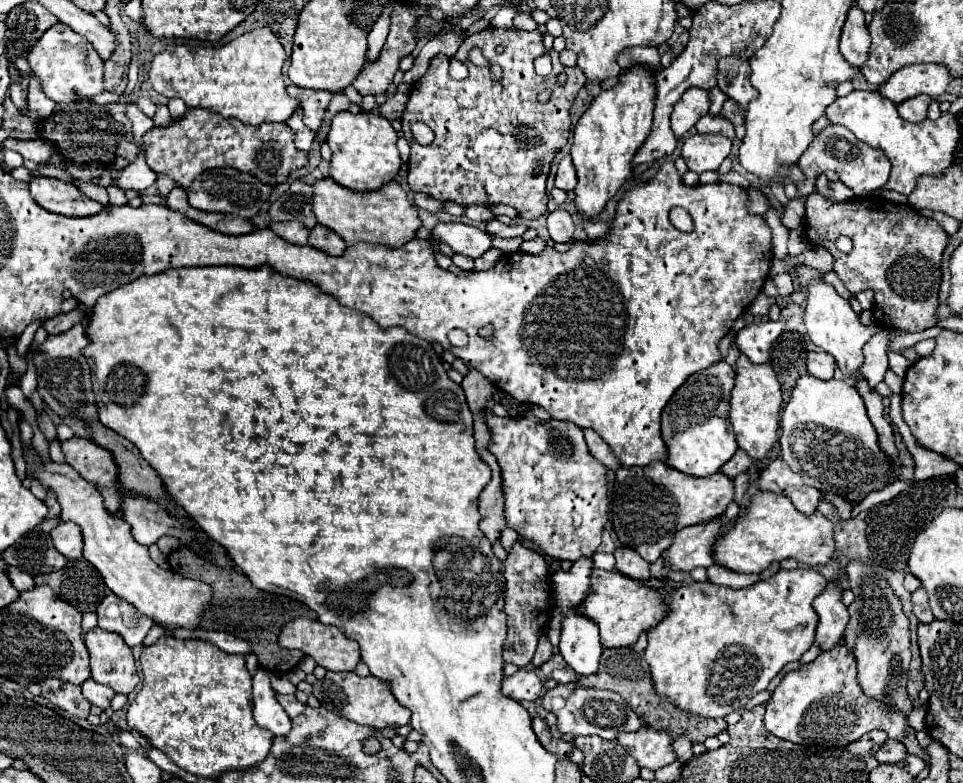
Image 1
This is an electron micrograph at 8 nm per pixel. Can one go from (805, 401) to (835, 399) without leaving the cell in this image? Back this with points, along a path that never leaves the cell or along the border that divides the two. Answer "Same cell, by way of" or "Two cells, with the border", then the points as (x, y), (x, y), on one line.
Same cell, by way of (820, 397)

